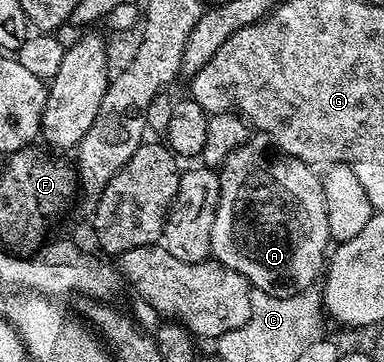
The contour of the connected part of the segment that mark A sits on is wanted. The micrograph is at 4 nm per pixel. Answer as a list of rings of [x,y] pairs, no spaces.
[[[250,142],[244,144],[239,150],[232,152],[227,159],[221,164],[219,175],[221,177],[221,185],[219,186],[219,202],[215,210],[215,226],[211,226],[211,256],[223,266],[227,266],[231,270],[235,270],[239,274],[243,274],[243,278],[249,281],[250,285],[256,291],[265,292],[268,296],[294,296],[303,290],[314,285],[313,279],[322,275],[323,269],[327,264],[327,253],[331,248],[329,239],[329,231],[327,230],[327,204],[323,198],[323,190],[321,189],[322,177],[317,176],[310,165],[304,164],[301,160],[292,158],[280,158],[281,160],[269,161],[263,153],[255,146],[256,143]]]

